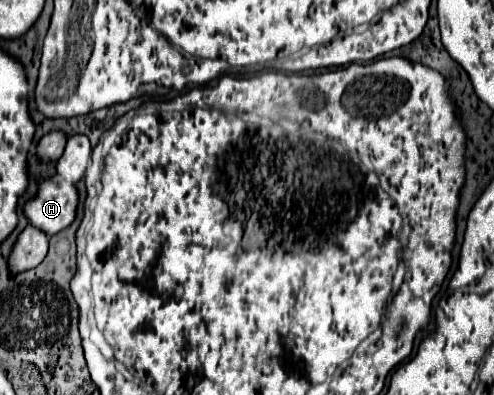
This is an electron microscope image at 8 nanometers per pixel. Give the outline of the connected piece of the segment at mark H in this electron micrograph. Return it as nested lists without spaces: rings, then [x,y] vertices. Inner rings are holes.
[[[57,174],[43,180],[37,188],[37,194],[23,206],[23,214],[29,224],[49,236],[67,228],[75,218],[75,210],[77,188]]]

